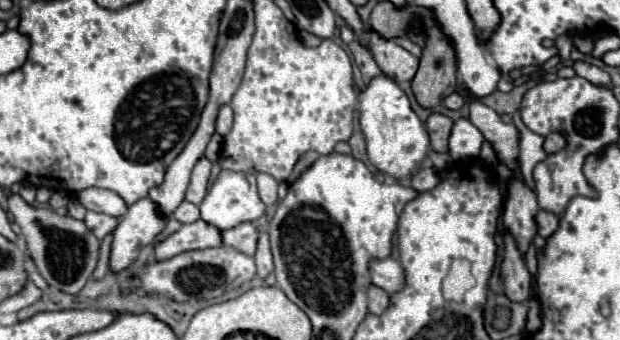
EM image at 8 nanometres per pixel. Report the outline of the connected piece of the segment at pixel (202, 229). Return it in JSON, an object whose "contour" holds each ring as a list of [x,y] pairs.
{"contour":[[[195,221],[189,225],[181,225],[179,231],[171,233],[163,241],[155,243],[155,261],[171,259],[179,253],[191,251],[191,249],[207,249],[207,247],[219,247],[221,231],[205,221]]]}

